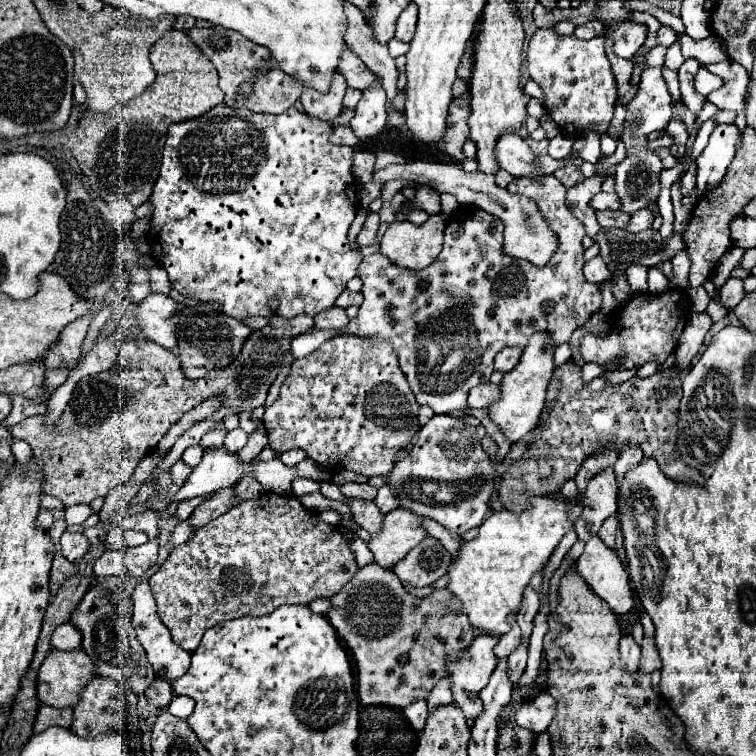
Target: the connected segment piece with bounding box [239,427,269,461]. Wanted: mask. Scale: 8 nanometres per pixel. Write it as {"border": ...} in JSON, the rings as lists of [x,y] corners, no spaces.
{"border":[[[260,427],[248,436],[248,442],[239,451],[239,457],[241,457],[243,461],[251,461],[255,459],[268,444],[267,431],[264,427]]]}

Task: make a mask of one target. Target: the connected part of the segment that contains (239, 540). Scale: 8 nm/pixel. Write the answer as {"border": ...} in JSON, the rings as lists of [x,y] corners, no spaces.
{"border":[[[263,493],[257,499],[229,509],[225,515],[197,531],[185,545],[175,547],[157,573],[151,575],[149,585],[159,607],[159,619],[171,631],[173,641],[191,653],[199,647],[205,629],[221,621],[243,615],[261,617],[285,603],[309,605],[317,597],[331,599],[357,571],[359,565],[355,555],[339,527],[321,521],[317,513],[305,509],[293,495]]]}

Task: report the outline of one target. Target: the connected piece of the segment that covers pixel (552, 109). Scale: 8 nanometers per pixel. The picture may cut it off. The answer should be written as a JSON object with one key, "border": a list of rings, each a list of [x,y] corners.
{"border":[[[539,29],[529,41],[527,69],[533,81],[543,87],[545,109],[563,133],[579,137],[585,131],[605,133],[609,129],[617,101],[617,83],[605,55],[603,37],[583,41],[559,35],[555,29]]]}

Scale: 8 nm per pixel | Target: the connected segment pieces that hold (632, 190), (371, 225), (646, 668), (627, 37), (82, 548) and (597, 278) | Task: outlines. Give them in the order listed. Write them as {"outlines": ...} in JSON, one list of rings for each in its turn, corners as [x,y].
{"outlines":[[[[649,67],[641,75],[641,83],[637,89],[637,95],[629,101],[627,105],[627,117],[623,123],[623,133],[621,141],[627,149],[627,157],[623,163],[617,165],[615,169],[615,193],[621,199],[621,211],[633,215],[639,209],[647,207],[649,203],[659,201],[659,191],[661,191],[661,181],[659,175],[663,171],[661,157],[657,151],[647,149],[647,135],[657,129],[667,129],[671,121],[671,95],[667,91],[661,67]]],[[[369,213],[367,221],[365,221],[363,229],[361,229],[361,233],[357,235],[357,243],[361,247],[375,245],[377,243],[377,231],[379,231],[379,215],[377,213]]],[[[643,637],[643,643],[641,643],[639,669],[645,674],[651,674],[653,671],[661,669],[661,659],[659,659],[657,647],[649,637]]],[[[633,21],[609,23],[607,29],[613,31],[615,55],[623,59],[631,59],[647,39],[647,27],[643,23],[633,23]]],[[[65,531],[61,537],[61,551],[71,563],[81,563],[89,551],[89,539],[83,533]]],[[[599,255],[593,257],[591,261],[587,261],[587,263],[583,265],[583,273],[585,273],[585,279],[587,279],[589,283],[597,283],[597,285],[603,283],[603,281],[607,281],[607,279],[611,277],[605,261],[603,261]]]]}

